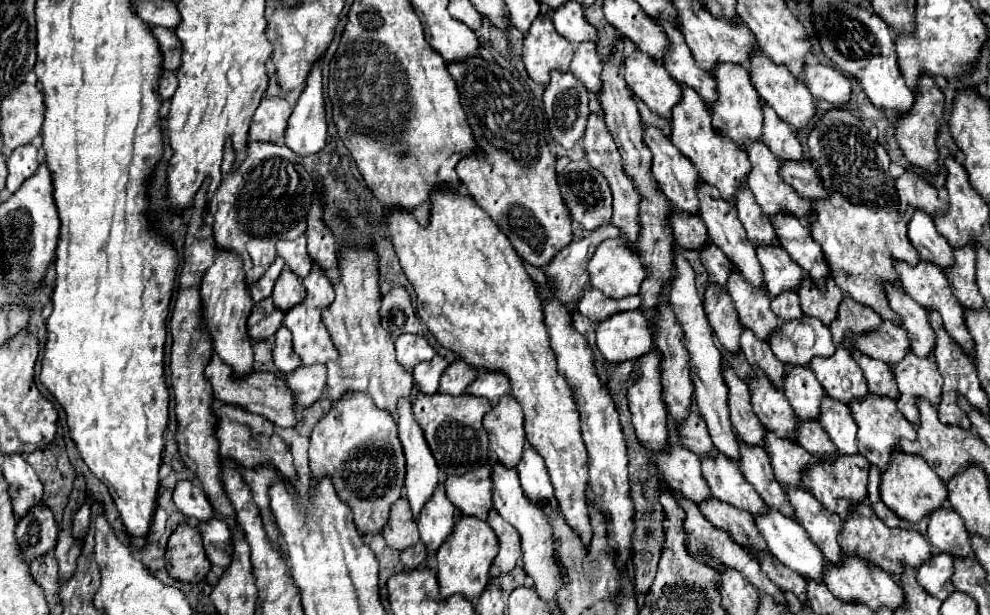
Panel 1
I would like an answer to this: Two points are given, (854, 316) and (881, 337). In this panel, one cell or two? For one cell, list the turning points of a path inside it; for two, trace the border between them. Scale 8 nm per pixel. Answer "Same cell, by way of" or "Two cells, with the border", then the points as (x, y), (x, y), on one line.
Two cells, with the border (856, 350), (855, 346), (843, 341), (844, 332), (846, 330), (851, 330), (852, 332), (870, 331), (872, 328), (879, 327), (882, 320)

